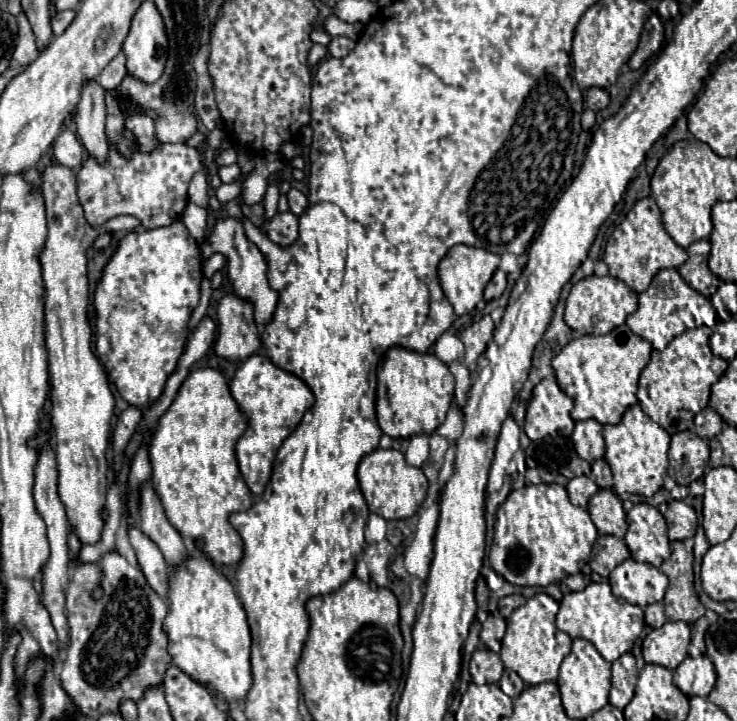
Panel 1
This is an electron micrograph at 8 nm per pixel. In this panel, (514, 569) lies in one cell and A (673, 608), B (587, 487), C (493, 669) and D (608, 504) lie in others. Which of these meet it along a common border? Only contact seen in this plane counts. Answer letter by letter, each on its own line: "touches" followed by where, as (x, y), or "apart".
A: apart
B: touches (570, 500)
C: apart
D: touches (592, 521)

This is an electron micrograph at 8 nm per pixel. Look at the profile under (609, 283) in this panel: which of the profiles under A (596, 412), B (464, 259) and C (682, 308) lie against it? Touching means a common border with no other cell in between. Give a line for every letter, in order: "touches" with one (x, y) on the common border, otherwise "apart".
A: touches (601, 334)
B: apart
C: touches (634, 311)

